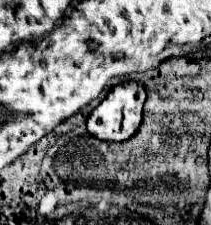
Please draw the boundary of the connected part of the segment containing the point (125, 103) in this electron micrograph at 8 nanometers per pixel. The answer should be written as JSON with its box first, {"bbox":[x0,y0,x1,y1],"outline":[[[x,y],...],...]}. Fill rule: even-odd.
{"bbox":[87,83,145,141],"outline":[[[139,83],[115,85],[87,119],[87,131],[101,141],[127,141],[141,125],[145,87]]]}

